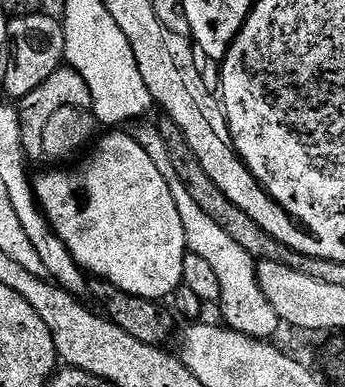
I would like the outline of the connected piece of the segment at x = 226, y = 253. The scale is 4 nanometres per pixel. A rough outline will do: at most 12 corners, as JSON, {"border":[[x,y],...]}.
{"border":[[157,125],[136,137],[160,168],[187,251],[220,280],[221,321],[273,339],[284,323],[260,292],[254,257],[192,200]]}

